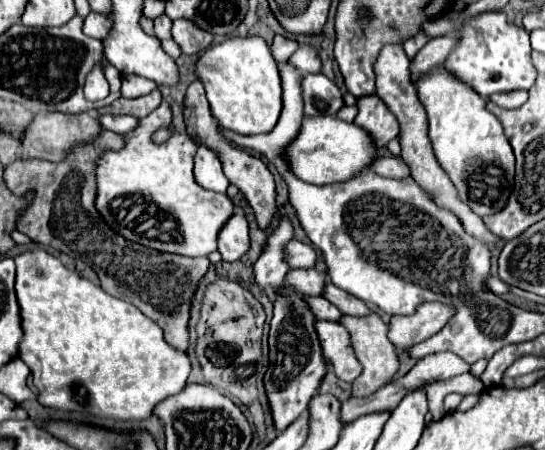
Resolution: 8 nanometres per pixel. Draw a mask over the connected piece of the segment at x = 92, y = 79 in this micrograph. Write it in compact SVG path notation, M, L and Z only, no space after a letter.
M91 69L85 81L85 97L89 101L99 101L105 99L109 94L109 84L101 69Z

